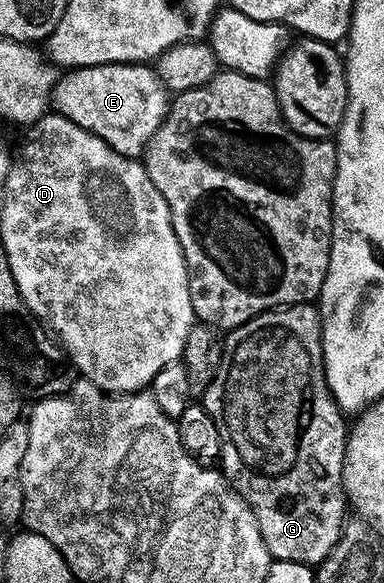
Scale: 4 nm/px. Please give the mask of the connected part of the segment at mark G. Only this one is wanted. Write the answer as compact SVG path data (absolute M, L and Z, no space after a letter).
M313 303L292 304L285 308L275 308L261 312L259 316L251 318L252 330L256 330L260 326L266 326L266 324L276 324L276 322L290 326L290 320L294 320L294 322L312 320L310 326L306 328L310 332L310 338L304 342L306 348L308 348L310 368L308 368L308 376L306 376L306 382L304 382L302 392L300 392L298 412L296 412L296 422L304 422L302 434L306 434L304 442L302 442L300 460L292 462L286 470L280 470L278 474L260 474L260 468L250 468L250 462L238 462L242 452L238 450L238 446L234 442L234 436L224 434L224 432L228 432L228 430L224 430L226 428L224 424L215 424L221 444L220 471L230 481L231 488L253 510L258 529L262 535L262 541L271 557L278 560L295 560L305 564L325 566L334 557L334 547L342 533L342 526L348 519L348 513L346 513L346 508L348 512L348 497L345 488L342 486L342 469L346 467L348 424L342 421L344 413L339 408L338 403L335 402L333 394L330 393L330 387L326 385L326 366L322 361L322 314Z

